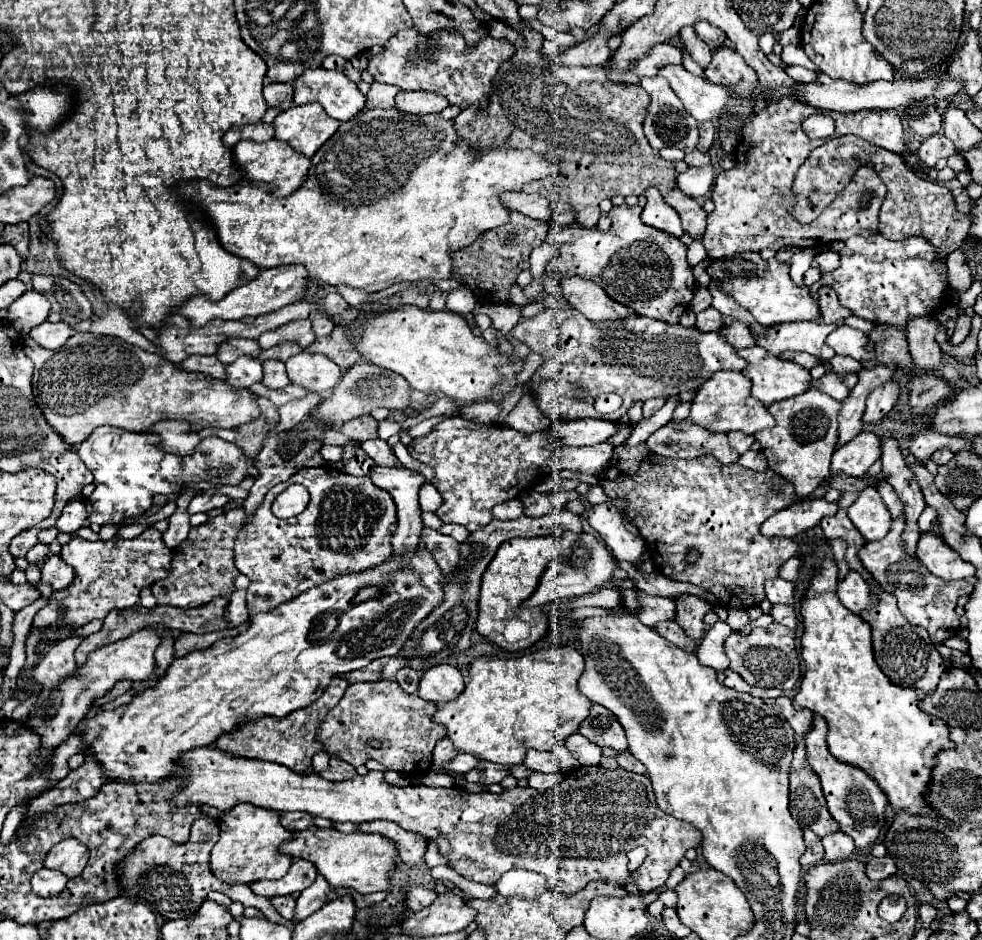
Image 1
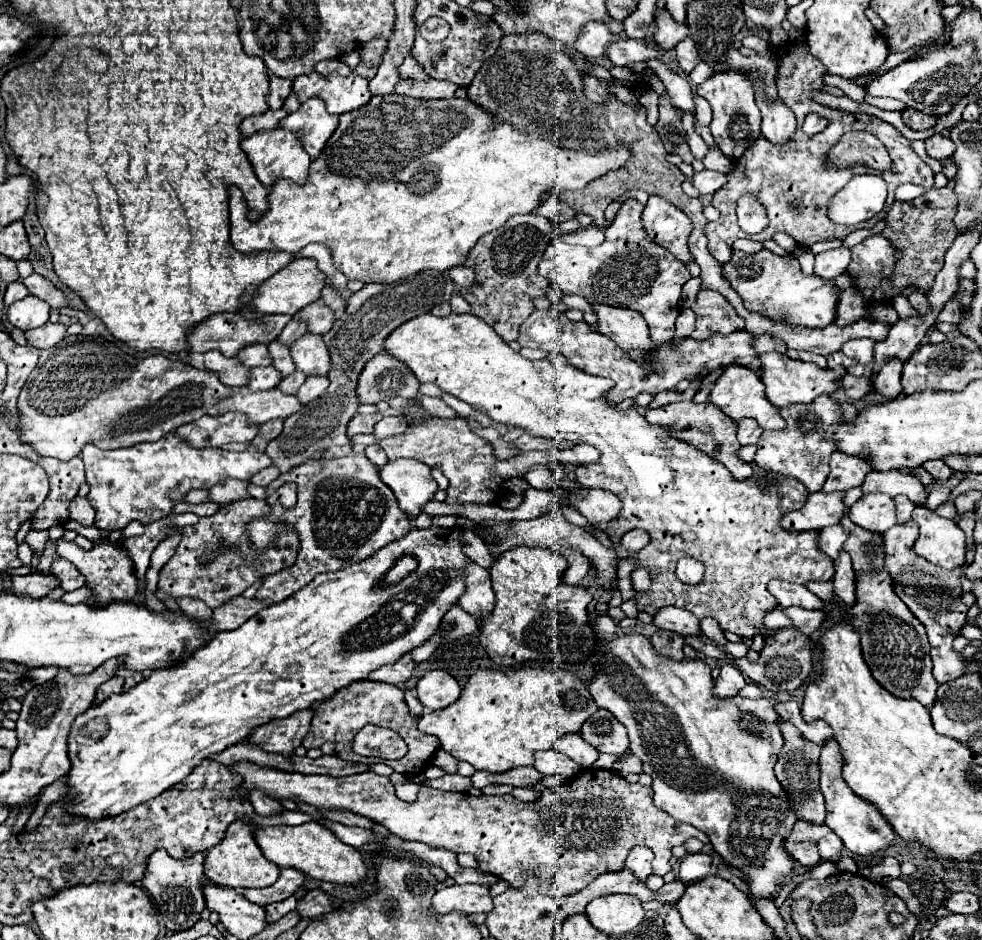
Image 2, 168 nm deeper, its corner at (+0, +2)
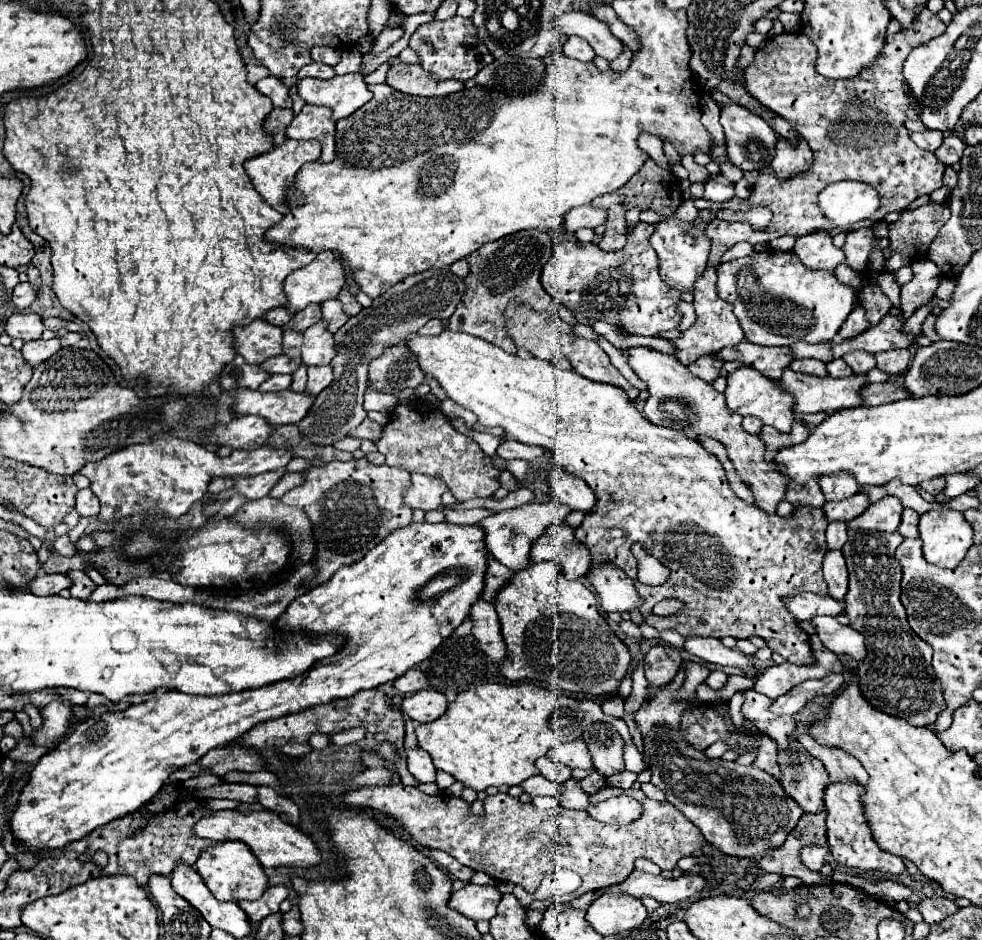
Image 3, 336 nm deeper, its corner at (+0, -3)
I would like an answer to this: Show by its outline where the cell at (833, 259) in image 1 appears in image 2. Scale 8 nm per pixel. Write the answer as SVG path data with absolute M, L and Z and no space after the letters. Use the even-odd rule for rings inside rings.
M839 248L839 250L829 250L829 252L821 252L815 256L815 266L813 266L813 274L825 280L833 280L839 274L843 274L847 270L851 262L851 252L849 248Z

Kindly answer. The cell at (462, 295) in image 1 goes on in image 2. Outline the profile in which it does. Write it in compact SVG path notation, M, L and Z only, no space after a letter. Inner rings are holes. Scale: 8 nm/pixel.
M455 266L449 270L449 276L453 278L453 282L459 286L459 288L469 288L469 284L473 284L473 278L475 278L475 272L467 266Z

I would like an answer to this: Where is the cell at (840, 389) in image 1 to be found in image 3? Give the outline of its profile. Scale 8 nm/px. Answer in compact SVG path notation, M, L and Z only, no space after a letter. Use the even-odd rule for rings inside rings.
M885 381L885 383L869 383L861 389L863 405L881 405L881 403L893 403L899 399L907 399L909 393L901 387L899 381Z

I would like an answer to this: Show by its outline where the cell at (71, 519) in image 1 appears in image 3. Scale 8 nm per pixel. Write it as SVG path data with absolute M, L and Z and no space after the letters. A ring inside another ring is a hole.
M81 489L75 497L75 509L79 517L97 517L99 515L99 499L91 489Z

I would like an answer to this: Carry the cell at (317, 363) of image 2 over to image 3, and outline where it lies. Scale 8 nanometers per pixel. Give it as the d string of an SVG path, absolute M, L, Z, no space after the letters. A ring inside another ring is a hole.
M319 321L311 325L303 333L303 365L313 367L313 365L329 365L331 359L335 357L335 345L333 345L333 333L329 333L327 323Z

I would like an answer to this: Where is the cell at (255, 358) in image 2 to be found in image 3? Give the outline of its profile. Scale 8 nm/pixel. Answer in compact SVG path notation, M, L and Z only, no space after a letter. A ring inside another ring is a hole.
M277 355L277 357L269 357L269 361L263 361L259 367L265 369L267 373L293 373L299 365L301 361L291 361L285 355Z

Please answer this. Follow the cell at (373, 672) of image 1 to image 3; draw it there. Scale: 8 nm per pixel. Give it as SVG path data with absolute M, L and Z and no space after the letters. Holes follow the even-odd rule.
M413 667L413 669L409 669L405 675L401 675L399 679L395 679L395 681L393 681L393 687L395 687L397 691L405 693L405 695L413 695L413 693L417 693L417 691L421 691L421 689L427 689L429 683L427 683L425 673L423 673L419 667Z

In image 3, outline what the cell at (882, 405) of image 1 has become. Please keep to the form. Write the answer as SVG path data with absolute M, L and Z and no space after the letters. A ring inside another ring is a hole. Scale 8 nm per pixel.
M893 349L893 351L877 353L875 359L877 359L877 369L881 369L887 375L899 377L907 371L911 353L909 353L909 349Z

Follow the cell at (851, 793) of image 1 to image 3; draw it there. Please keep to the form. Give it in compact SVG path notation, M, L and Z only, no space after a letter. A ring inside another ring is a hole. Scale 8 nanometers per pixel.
M833 781L825 787L825 811L827 811L827 843L833 857L849 867L857 869L877 869L885 873L899 875L905 871L905 863L901 857L883 851L871 835L871 829L863 817L863 807L859 797L863 795L863 787L857 781Z

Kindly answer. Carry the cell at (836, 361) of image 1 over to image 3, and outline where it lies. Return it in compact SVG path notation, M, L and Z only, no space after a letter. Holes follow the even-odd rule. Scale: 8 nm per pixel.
M833 359L827 363L827 371L831 377L849 377L853 371L849 369L849 365L843 359Z

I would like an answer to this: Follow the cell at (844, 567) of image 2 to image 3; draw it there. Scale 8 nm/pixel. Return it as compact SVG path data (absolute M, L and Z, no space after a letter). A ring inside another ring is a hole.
M827 551L823 559L823 575L829 585L829 595L837 601L845 601L845 593L849 589L849 575L841 551Z

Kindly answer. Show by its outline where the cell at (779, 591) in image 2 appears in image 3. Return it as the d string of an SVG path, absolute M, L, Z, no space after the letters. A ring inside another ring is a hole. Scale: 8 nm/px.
M799 593L795 597L785 597L785 607L797 619L811 619L815 615L837 615L843 611L843 603L835 601L833 597L821 597L815 593Z

